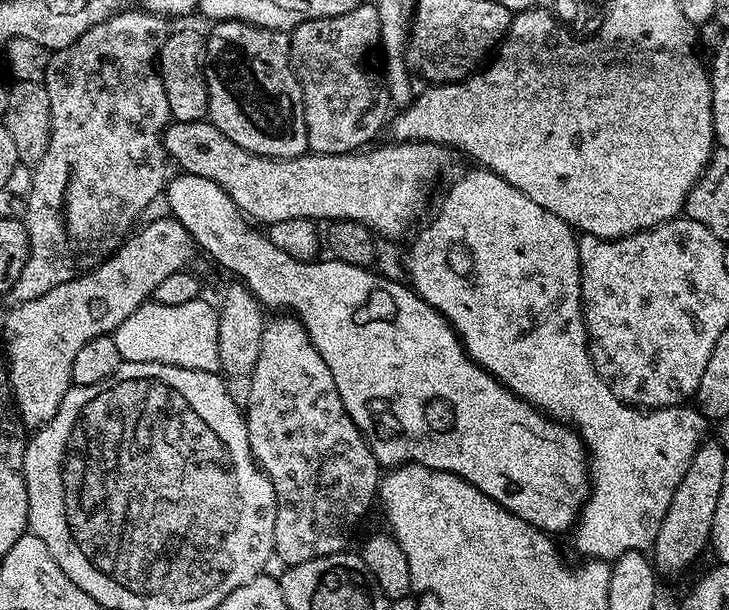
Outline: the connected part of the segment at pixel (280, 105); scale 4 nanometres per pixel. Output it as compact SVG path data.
M222 20L211 25L212 33L209 31L206 36L206 63L204 66L204 81L208 84L208 114L207 119L230 142L238 142L246 151L256 156L271 156L273 160L293 160L295 156L305 155L309 151L308 135L306 134L306 122L304 121L304 103L300 97L300 83L296 80L296 70L292 63L290 51L290 36L287 31L274 28L260 28L257 24L247 24L241 20Z

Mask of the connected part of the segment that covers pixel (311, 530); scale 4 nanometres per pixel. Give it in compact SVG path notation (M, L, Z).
M299 319L292 320L272 320L263 325L263 336L260 339L260 353L257 356L256 365L250 373L252 385L248 388L248 408L246 404L246 423L248 426L248 441L252 447L252 455L256 457L256 463L263 468L264 473L272 480L274 494L276 495L276 521L274 522L274 538L272 546L275 559L285 560L285 565L301 564L307 560L313 560L319 556L329 556L335 552L345 551L348 536L344 531L352 528L368 512L372 500L377 499L378 489L382 479L381 465L376 463L376 455L372 452L372 447L364 438L364 433L358 430L358 426L350 418L350 414L345 410L342 398L338 394L338 386L334 382L334 374L330 374L330 366L318 354L318 350L312 345L312 340L308 337L308 331Z

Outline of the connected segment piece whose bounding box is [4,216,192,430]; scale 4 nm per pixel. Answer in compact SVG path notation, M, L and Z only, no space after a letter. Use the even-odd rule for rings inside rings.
M170 216L158 219L151 219L147 221L146 226L138 231L137 229L132 235L129 235L106 260L98 267L86 272L80 276L71 279L70 282L64 282L61 286L56 286L53 290L47 291L46 294L40 295L36 299L30 299L26 303L16 304L12 306L12 310L4 318L4 338L6 340L6 352L8 354L8 361L6 361L9 369L9 384L12 385L13 401L17 407L17 413L20 417L21 424L25 429L35 430L44 424L48 424L49 420L54 418L54 414L58 412L58 407L61 406L61 400L72 386L72 372L75 355L82 346L88 341L92 341L96 337L109 335L113 333L118 325L126 320L134 312L134 310L143 303L151 295L154 289L157 288L158 283L163 279L168 278L170 274L181 271L187 264L185 264L190 246L192 247L192 239L188 231L178 221L173 220Z

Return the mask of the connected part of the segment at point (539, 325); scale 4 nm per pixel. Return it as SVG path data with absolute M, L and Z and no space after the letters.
M472 166L472 169L465 176L458 177L449 186L448 193L440 200L440 209L437 210L436 217L413 238L404 264L408 267L406 280L412 291L431 308L435 308L437 312L444 315L445 320L451 324L452 329L460 337L464 349L468 352L468 357L475 364L479 364L484 371L495 376L517 398L525 400L534 408L539 408L545 416L557 422L571 422L574 425L575 431L584 442L586 456L590 461L588 499L585 500L584 507L581 508L580 515L574 525L574 531L571 533L577 550L582 554L581 557L612 562L624 552L644 552L651 549L652 543L656 541L658 530L662 526L662 518L666 518L666 510L670 506L674 490L678 486L678 482L682 482L682 474L686 474L694 454L705 439L706 433L704 431L710 427L710 424L692 406L650 408L647 410L633 406L628 401L621 400L616 395L615 390L612 389L611 383L600 375L599 370L594 366L592 355L588 352L588 330L584 327L584 314L580 299L580 246L577 233L569 228L565 220L550 214L550 210L542 210L542 206L538 206L538 202L526 198L526 194L522 194L514 186L510 186L510 182L506 182L498 174L488 171L483 166Z

